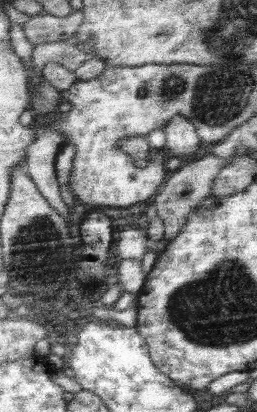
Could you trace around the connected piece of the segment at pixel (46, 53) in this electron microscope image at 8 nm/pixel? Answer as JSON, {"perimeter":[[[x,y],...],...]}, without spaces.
{"perimeter":[[[71,41],[46,42],[34,45],[32,56],[30,56],[35,68],[35,76],[41,76],[46,63],[56,62],[75,72],[89,58],[88,53],[80,50],[78,44],[73,44]]]}

